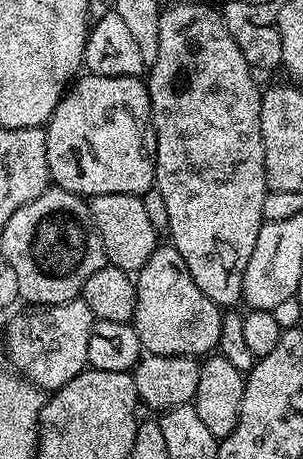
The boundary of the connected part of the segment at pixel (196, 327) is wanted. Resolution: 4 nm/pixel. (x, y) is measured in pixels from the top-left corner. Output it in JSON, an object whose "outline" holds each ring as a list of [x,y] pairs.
{"outline":[[[157,246],[134,279],[136,305],[131,323],[147,355],[204,358],[219,345],[223,324],[221,305],[198,290],[198,282],[190,278],[190,270],[186,270],[186,262],[176,248]]]}

